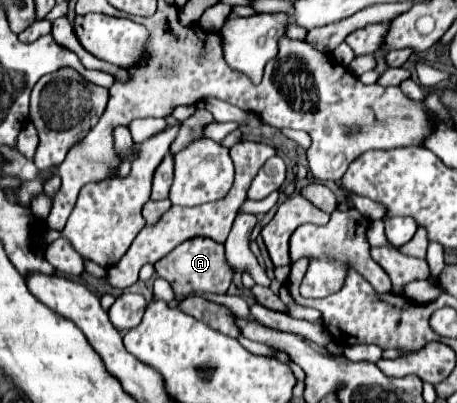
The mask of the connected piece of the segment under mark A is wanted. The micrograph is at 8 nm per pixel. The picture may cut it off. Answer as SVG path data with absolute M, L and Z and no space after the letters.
M195 237L181 245L177 245L169 255L159 259L155 263L155 271L159 277L169 281L175 295L189 295L193 291L209 291L209 293L227 293L235 271L231 271L231 265L225 259L223 245L207 239L207 237Z

